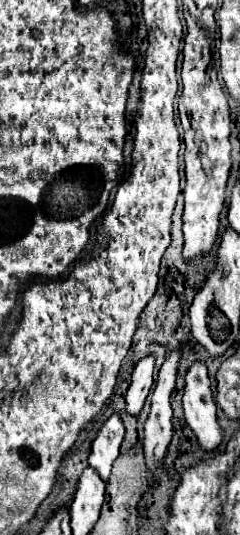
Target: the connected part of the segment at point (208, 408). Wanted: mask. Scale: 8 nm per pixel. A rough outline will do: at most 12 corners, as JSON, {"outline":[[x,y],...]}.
{"outline":[[203,360],[191,364],[185,420],[203,450],[221,442],[217,406]]}

